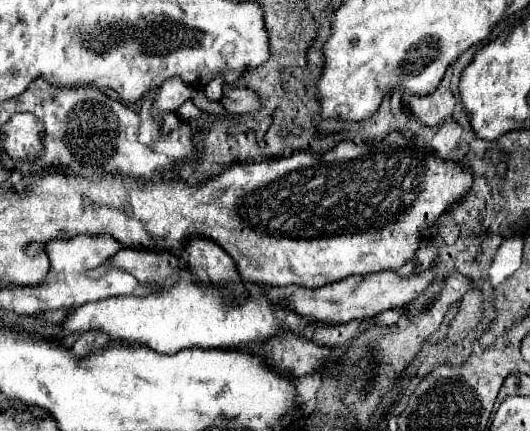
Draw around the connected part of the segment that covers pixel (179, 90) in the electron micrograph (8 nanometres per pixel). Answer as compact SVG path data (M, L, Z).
M168 79L156 97L156 111L154 113L164 113L164 111L176 111L182 103L192 99L196 87L190 87L188 83L182 83L182 79Z

